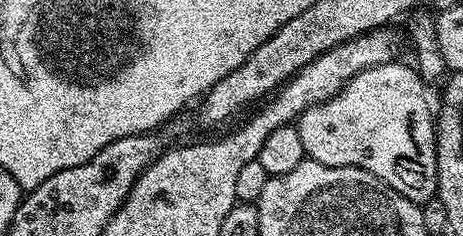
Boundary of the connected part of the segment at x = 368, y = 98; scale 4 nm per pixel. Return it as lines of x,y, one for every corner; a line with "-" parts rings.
402,60
368,68
347,80
346,86
328,100
303,111
296,120
300,141
304,143
307,158
329,166
355,166
372,172
400,196
419,204
426,204
438,192
436,168
436,118
426,99
427,83
413,65
405,66

